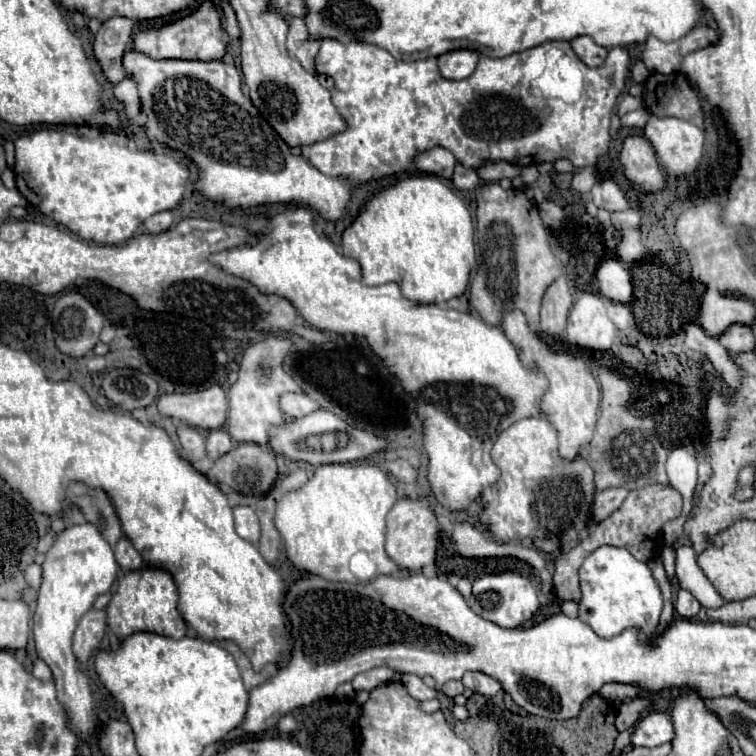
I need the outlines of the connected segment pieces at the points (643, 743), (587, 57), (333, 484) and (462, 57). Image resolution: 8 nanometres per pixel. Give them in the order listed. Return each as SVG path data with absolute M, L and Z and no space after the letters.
M650 711L636 723L636 731L632 735L632 745L636 747L658 747L670 743L674 739L674 727L668 715Z
M576 37L570 41L574 53L578 55L580 61L584 61L588 67L598 67L604 63L606 55L608 55L608 49L596 45L590 37Z
M320 465L304 487L282 497L274 521L294 567L306 573L316 573L328 581L354 583L360 579L350 571L350 559L360 551L374 561L376 575L402 571L384 551L384 519L396 499L396 485L378 465Z
M454 49L438 57L440 73L446 79L466 79L472 75L478 63L478 53L472 49Z

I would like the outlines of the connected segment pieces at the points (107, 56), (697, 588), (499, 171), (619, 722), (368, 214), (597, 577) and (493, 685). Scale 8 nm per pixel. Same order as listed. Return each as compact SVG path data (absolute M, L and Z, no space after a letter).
M110 17L102 23L94 37L94 55L102 65L104 75L112 85L118 85L124 77L122 57L132 41L134 35L134 21L128 17Z
M686 545L676 547L676 579L682 589L690 591L700 601L702 607L718 609L726 605L726 599L714 589L714 585L698 567L696 553L692 547Z
M496 161L496 163L486 163L486 165L478 167L476 171L484 181L500 181L504 177L514 179L518 175L520 167L512 165L512 163L506 163L506 161Z
M636 697L632 699L630 703L622 703L618 707L618 713L616 713L616 727L620 731L628 729L630 725L634 725L638 721L638 717L652 705L652 699L650 697Z
M410 175L404 179L398 179L396 183L376 191L360 209L360 213L354 217L354 221L350 223L350 227L344 229L342 233L342 249L344 255L354 257L356 261L360 261L362 265L362 273L364 273L364 285L384 285L390 281L396 281L404 293L404 297L412 299L412 301L424 301L424 303L444 303L452 297L460 297L466 291L468 279L470 279L470 271L476 265L476 251L474 251L474 227L470 231L470 213L466 209L466 205L461 196L451 188L448 183L441 177L436 175Z
M600 547L596 549L580 567L580 621L584 621L602 639L612 639L622 631L634 627L638 629L638 639L644 643L658 627L662 611L662 591L652 577L646 563L632 557L620 547Z
M468 671L462 677L462 683L464 683L464 687L468 687L480 695L496 695L502 689L500 681L496 681L494 677L486 675L486 673L474 673L474 671Z

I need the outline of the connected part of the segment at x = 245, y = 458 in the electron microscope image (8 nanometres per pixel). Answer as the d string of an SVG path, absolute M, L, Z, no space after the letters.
M240 443L214 461L212 475L218 483L226 483L238 493L256 495L270 491L278 477L278 469L274 453L256 443Z

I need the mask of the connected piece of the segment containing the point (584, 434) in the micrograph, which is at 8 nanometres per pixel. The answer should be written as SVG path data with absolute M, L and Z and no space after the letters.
M518 307L502 311L502 327L504 327L504 333L508 333L508 339L514 345L520 345L524 361L536 361L540 365L540 369L546 373L550 387L548 387L548 393L542 397L540 407L544 409L544 413L548 415L548 419L552 421L552 425L558 431L560 455L564 459L576 457L580 453L580 449L586 443L590 443L592 431L596 425L596 417L598 417L596 413L598 413L598 405L600 405L600 389L598 389L596 379L592 377L592 373L582 357L576 357L574 353L552 351L548 347L548 343L540 337L540 333L530 327L530 323L526 321L526 315Z

